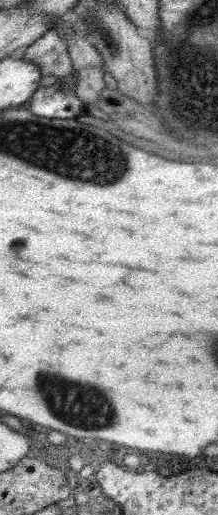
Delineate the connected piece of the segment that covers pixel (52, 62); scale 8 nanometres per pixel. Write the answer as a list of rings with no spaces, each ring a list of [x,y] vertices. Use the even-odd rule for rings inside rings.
[[[48,30],[37,41],[22,49],[19,54],[21,59],[35,63],[40,75],[54,75],[56,81],[75,72],[68,62],[67,47],[60,34]]]

